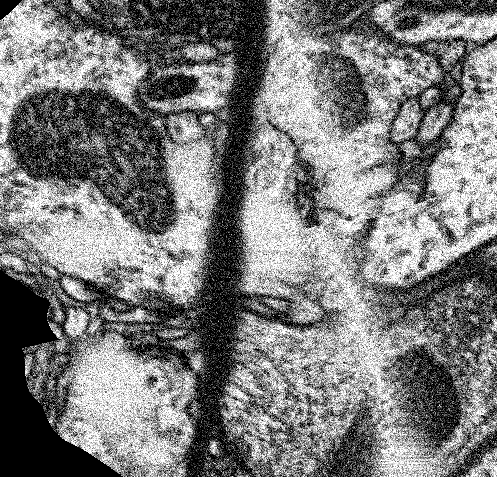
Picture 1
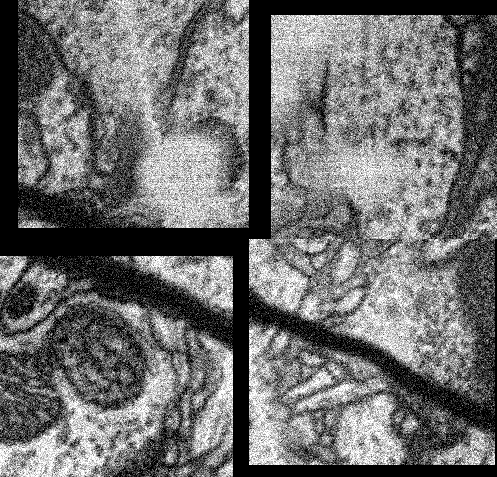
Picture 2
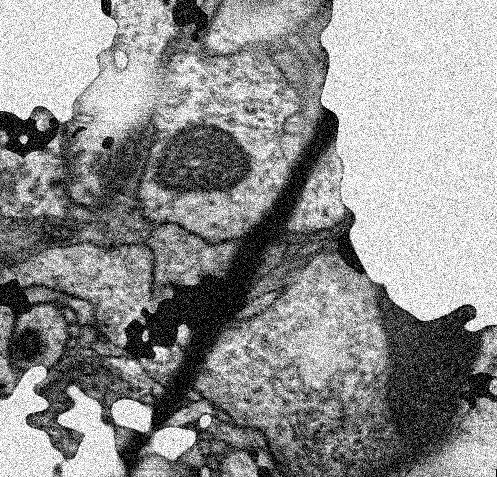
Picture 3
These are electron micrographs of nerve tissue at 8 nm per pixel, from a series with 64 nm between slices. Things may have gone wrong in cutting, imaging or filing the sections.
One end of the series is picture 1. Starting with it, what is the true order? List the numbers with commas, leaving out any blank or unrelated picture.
1, 3, 2

